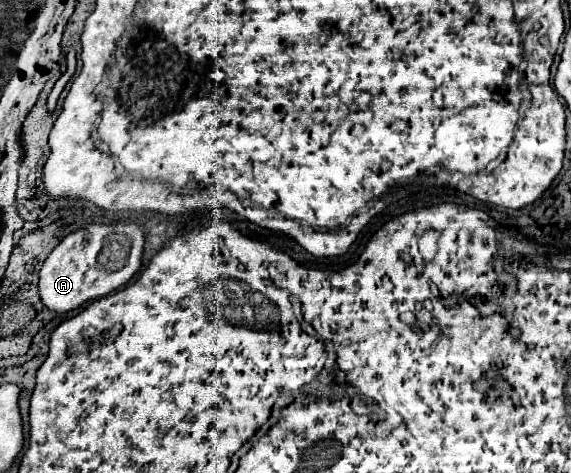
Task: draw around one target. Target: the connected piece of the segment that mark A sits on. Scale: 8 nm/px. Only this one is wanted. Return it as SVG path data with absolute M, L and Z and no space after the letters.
M91 224L61 240L61 244L47 256L39 272L41 302L57 312L67 314L91 300L105 298L109 292L123 288L143 260L143 230L135 224Z

